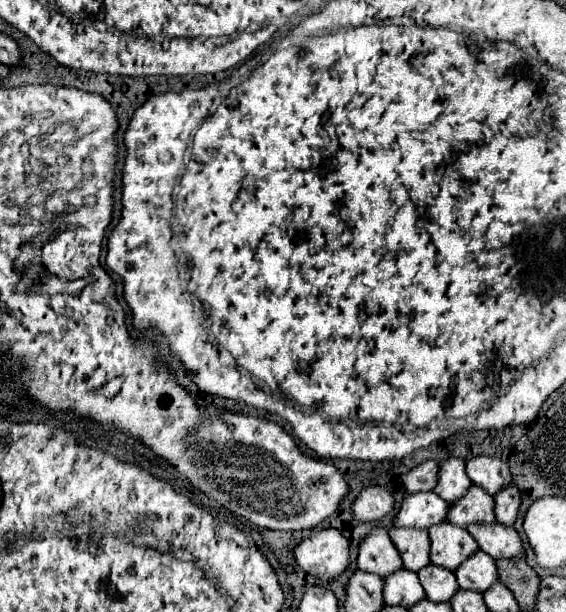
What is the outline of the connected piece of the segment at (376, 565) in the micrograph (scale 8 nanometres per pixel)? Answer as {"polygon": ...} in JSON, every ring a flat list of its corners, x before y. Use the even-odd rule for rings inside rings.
{"polygon":[[373,528,371,534,361,542,357,556,359,570,381,576,383,580,403,568,403,560,385,528]]}

